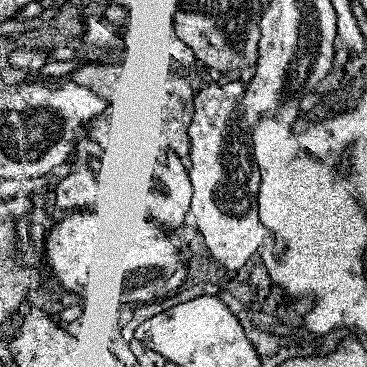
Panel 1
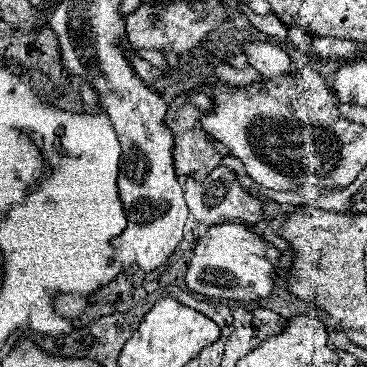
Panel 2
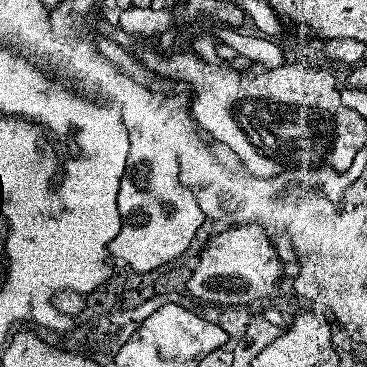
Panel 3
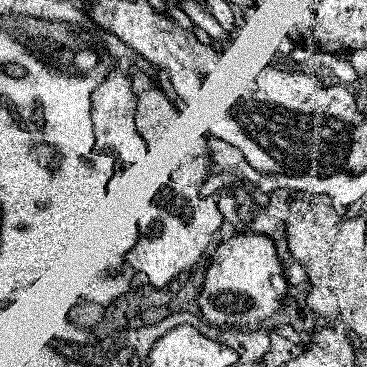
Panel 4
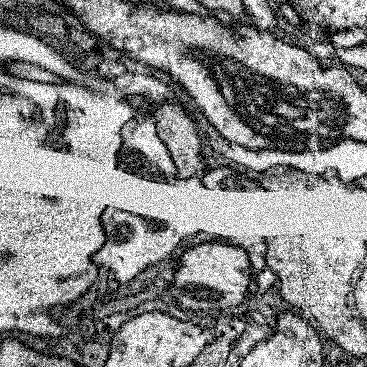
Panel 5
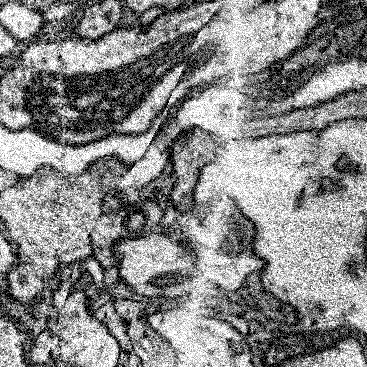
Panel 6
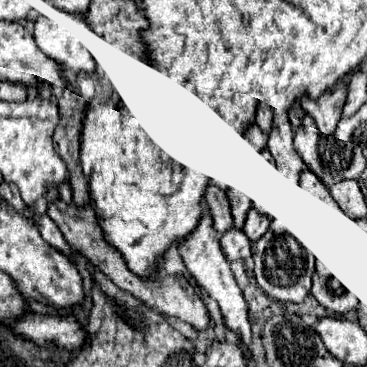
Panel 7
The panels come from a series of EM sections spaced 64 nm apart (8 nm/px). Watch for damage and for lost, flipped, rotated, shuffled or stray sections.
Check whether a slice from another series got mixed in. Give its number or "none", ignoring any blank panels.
7

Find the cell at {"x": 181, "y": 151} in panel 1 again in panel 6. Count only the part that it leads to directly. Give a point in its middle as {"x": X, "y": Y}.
{"x": 186, "y": 158}

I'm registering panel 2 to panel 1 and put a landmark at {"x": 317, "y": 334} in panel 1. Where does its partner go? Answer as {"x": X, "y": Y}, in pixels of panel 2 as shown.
{"x": 60, "y": 339}

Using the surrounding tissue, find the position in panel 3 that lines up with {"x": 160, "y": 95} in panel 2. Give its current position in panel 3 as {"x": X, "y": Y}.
{"x": 153, "y": 91}

